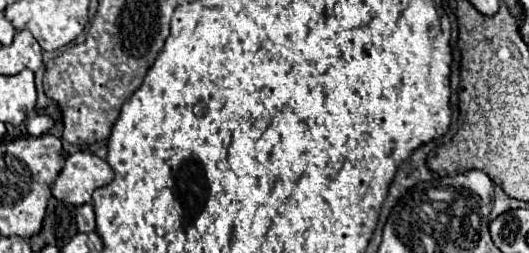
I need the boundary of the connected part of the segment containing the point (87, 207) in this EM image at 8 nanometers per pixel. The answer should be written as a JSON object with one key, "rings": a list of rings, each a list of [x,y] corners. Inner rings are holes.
{"rings":[[[91,203],[79,205],[79,207],[77,207],[77,213],[75,213],[75,221],[77,221],[77,229],[79,229],[81,233],[91,233],[91,231],[95,231],[93,205],[91,205]]]}

